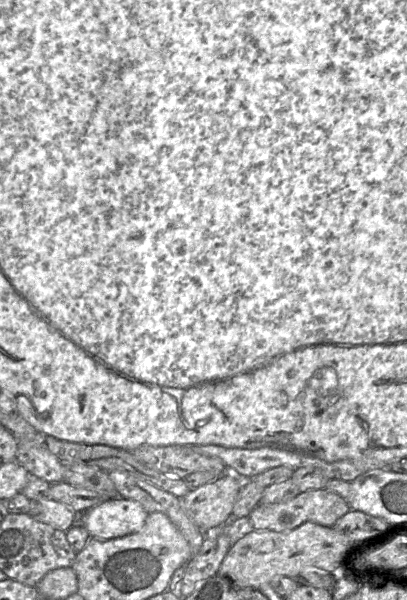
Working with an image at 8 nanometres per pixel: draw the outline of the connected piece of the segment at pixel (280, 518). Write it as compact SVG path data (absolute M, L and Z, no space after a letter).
M311 489L298 494L293 499L275 504L258 504L248 516L254 530L275 532L290 531L305 522L313 522L325 527L333 527L336 521L350 511L347 501L340 495L323 489Z

